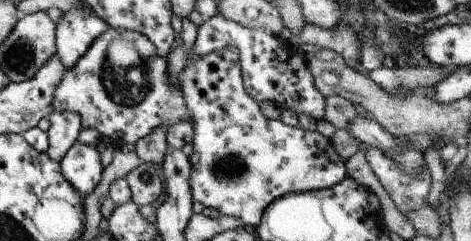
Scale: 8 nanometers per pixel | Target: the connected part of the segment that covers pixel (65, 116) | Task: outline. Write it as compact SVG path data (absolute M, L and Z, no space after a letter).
M52 111L48 116L49 129L46 131L48 149L46 155L59 162L69 147L78 139L81 130L81 115L71 111Z

